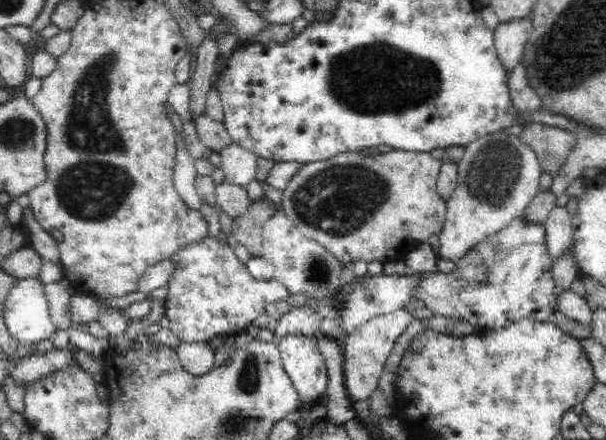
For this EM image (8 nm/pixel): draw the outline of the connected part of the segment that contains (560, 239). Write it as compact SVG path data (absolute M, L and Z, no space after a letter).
M556 206L542 225L546 254L552 262L572 250L574 232L571 219L566 208Z

